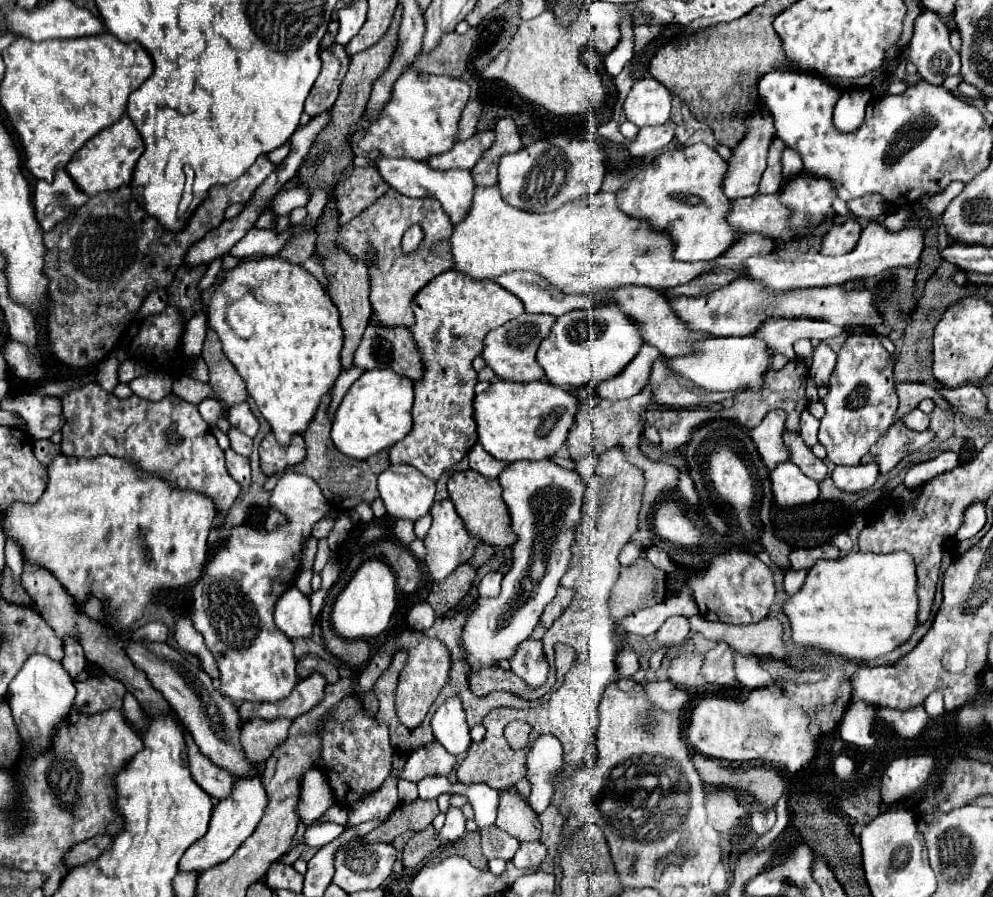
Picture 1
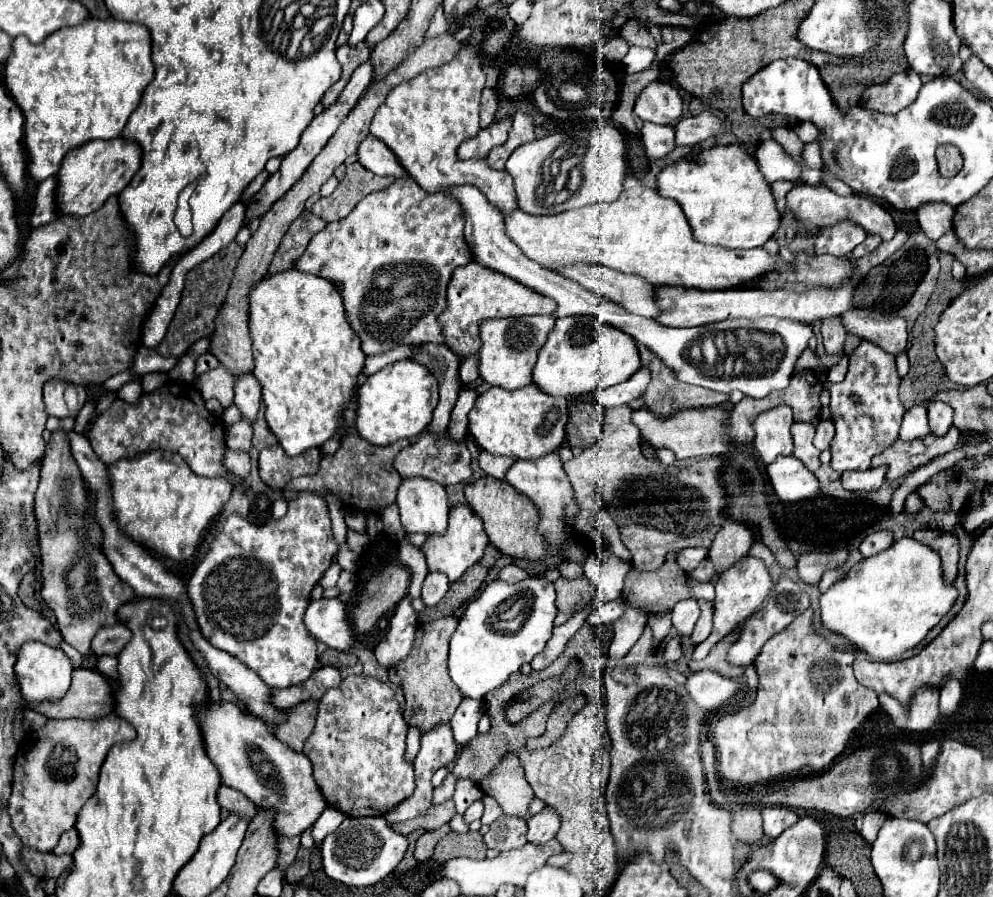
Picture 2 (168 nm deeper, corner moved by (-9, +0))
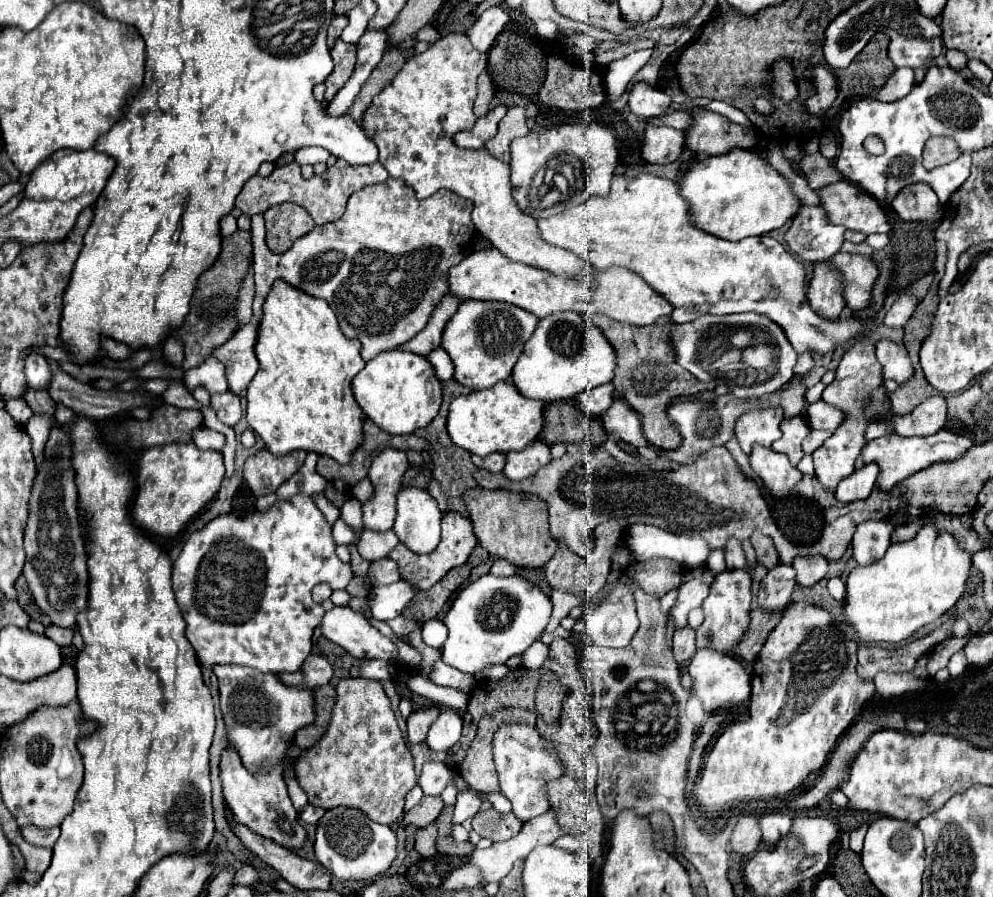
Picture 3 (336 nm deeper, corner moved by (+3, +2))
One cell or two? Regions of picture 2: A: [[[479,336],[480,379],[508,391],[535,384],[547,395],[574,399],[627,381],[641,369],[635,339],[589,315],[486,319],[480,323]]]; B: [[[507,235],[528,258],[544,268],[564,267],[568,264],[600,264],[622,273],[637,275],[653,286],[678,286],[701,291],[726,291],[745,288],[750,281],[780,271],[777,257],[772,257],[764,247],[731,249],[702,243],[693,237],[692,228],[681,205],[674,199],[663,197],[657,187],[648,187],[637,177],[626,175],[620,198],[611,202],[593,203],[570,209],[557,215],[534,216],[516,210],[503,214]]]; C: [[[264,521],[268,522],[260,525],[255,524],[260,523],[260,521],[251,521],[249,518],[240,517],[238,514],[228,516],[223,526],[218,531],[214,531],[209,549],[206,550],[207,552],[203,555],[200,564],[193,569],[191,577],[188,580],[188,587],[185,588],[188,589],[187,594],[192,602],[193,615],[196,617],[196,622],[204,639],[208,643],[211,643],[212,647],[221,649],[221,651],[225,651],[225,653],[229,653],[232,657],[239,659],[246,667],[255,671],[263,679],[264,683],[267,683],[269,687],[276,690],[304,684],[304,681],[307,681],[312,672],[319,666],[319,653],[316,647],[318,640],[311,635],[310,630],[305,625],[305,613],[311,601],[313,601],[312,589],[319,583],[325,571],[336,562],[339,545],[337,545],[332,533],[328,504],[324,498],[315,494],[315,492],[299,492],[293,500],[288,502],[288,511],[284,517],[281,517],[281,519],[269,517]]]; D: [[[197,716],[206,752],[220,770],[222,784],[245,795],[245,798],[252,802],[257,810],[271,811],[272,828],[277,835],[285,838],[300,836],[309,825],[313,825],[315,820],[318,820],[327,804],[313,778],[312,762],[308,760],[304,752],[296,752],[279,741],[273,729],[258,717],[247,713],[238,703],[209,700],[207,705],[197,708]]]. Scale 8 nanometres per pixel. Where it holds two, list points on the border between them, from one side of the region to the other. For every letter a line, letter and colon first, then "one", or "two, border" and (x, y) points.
A: two, border (556, 318), (536, 355), (531, 371), (531, 381), (533, 383)
B: one
C: one
D: one

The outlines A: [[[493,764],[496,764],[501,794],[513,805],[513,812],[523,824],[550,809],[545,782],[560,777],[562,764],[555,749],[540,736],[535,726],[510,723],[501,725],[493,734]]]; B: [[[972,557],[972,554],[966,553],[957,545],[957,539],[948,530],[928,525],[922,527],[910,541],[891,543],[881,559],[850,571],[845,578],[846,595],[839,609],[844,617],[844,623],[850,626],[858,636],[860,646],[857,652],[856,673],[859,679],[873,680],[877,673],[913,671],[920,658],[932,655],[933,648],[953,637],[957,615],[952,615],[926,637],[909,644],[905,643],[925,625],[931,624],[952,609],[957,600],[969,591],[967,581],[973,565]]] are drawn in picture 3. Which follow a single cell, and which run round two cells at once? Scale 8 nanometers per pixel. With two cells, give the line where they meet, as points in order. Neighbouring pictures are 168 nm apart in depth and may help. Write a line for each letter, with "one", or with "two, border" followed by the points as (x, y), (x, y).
A: one
B: two, border (904, 643), (897, 646), (866, 645), (862, 643), (860, 645)

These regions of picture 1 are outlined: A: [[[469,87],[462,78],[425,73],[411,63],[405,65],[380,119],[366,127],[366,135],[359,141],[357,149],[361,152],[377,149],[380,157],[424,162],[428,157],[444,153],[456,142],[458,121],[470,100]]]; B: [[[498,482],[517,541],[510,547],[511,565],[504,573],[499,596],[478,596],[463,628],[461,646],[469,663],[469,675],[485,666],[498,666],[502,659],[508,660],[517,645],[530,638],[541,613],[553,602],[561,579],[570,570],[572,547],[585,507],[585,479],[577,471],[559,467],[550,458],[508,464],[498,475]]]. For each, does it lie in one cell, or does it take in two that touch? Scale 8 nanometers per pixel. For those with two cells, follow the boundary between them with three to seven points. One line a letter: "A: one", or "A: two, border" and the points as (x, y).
A: one
B: one

